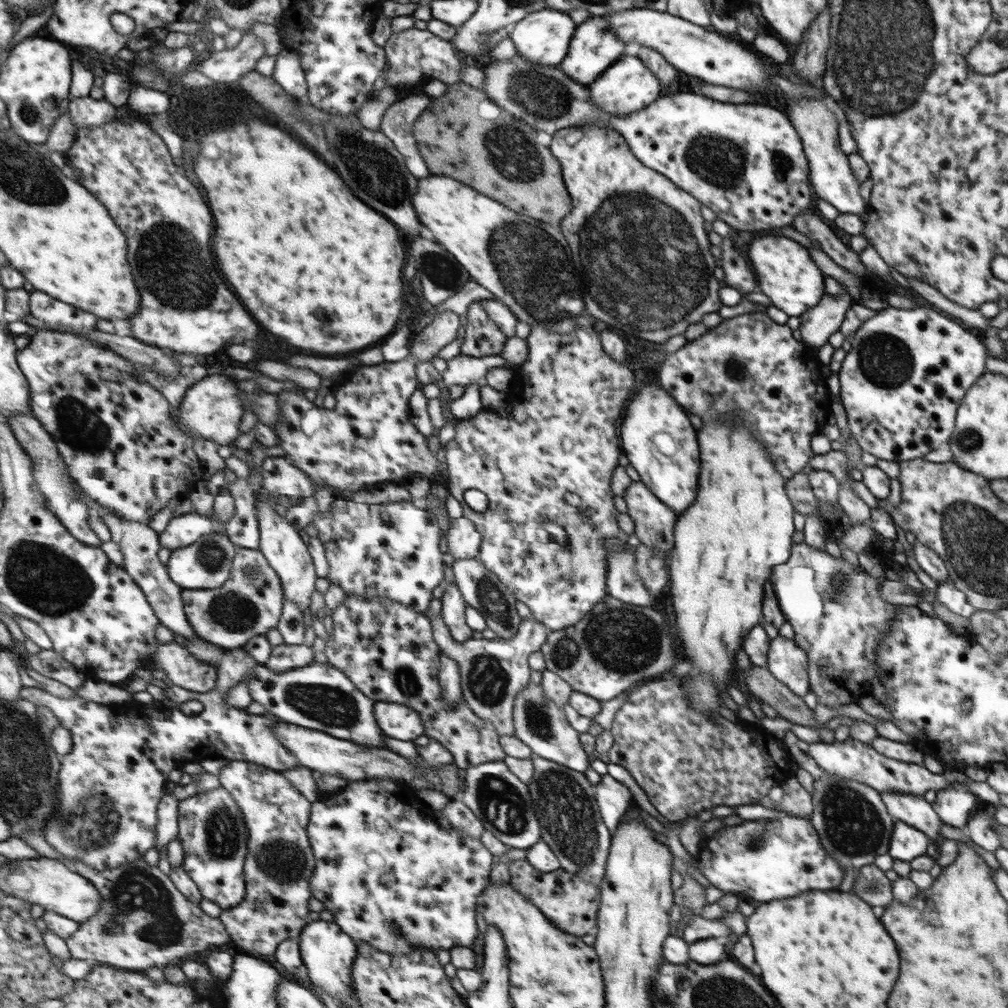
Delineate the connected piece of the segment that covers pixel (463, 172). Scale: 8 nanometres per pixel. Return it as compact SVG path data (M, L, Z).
M462 81L447 85L445 93L437 98L431 97L430 102L430 106L413 122L413 135L418 142L418 151L432 174L444 174L460 180L478 192L501 201L514 212L534 217L542 223L560 225L561 220L573 210L560 161L552 150L536 141L537 130L525 120L511 115L490 100L484 91Z

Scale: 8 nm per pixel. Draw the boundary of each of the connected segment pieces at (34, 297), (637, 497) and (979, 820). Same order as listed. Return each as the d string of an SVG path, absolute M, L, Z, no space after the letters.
M38 290L31 292L31 310L36 318L49 324L50 331L58 331L58 327L65 326L73 326L78 330L96 329L100 322L100 317L96 314L60 302L50 294Z
M641 481L633 482L624 493L630 518L635 522L635 535L642 544L653 546L665 556L673 550L676 512L663 503Z
M990 808L976 814L974 817L971 816L965 827L966 834L969 835L970 840L991 853L994 853L1002 846L1000 836L992 829L994 822L996 820L992 816L992 809Z

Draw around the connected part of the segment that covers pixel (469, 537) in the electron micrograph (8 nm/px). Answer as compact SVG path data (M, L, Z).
M464 517L452 519L446 531L446 547L455 559L475 558L479 555L481 534L471 520Z

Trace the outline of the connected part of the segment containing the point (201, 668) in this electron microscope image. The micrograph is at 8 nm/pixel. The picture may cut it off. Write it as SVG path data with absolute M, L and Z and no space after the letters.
M178 642L163 645L161 654L151 662L150 667L164 670L168 674L168 680L173 684L194 692L205 694L218 686L219 668L202 662L188 647Z

